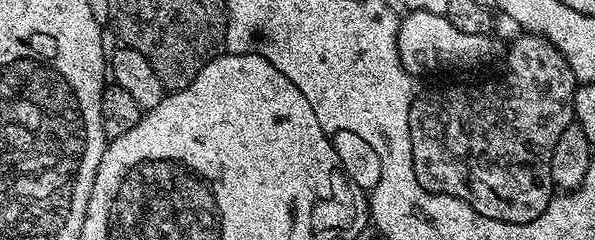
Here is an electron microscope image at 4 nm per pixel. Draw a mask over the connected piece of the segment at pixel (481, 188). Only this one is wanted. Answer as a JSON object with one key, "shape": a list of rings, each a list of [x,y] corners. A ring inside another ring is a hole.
{"shape":[[[527,31],[519,34],[508,45],[508,54],[504,57],[504,70],[501,71],[500,77],[493,81],[488,81],[479,89],[476,85],[448,85],[445,89],[432,89],[429,93],[413,96],[412,106],[410,107],[410,147],[412,148],[412,170],[422,183],[422,187],[431,193],[441,193],[450,195],[454,199],[462,199],[478,211],[480,217],[489,217],[498,219],[506,223],[530,223],[546,211],[546,207],[552,201],[554,196],[554,186],[552,176],[550,175],[550,159],[554,155],[554,146],[558,144],[558,138],[561,137],[562,131],[566,131],[568,125],[573,124],[572,104],[578,79],[570,67],[570,63],[562,54],[560,48],[549,41],[547,37],[540,37],[536,33]]]}

